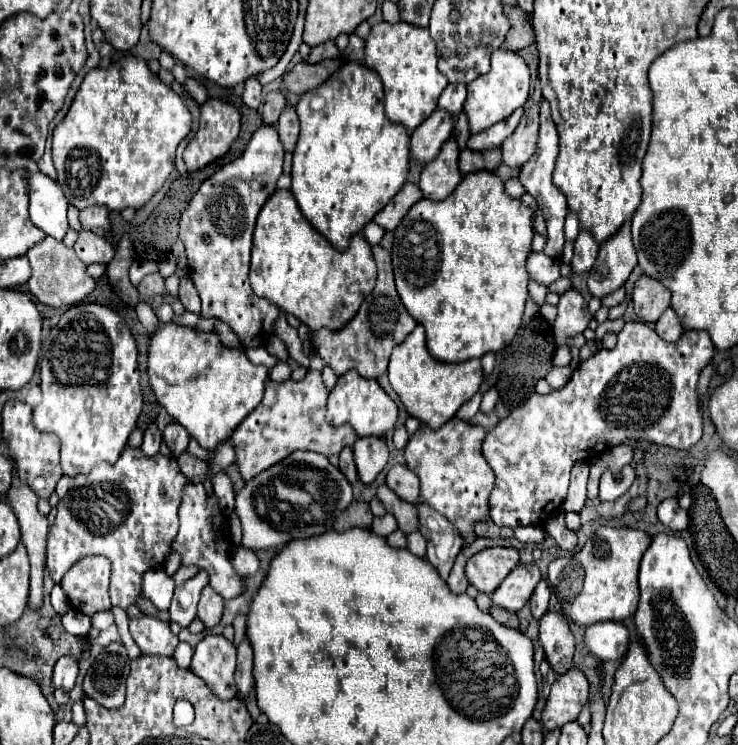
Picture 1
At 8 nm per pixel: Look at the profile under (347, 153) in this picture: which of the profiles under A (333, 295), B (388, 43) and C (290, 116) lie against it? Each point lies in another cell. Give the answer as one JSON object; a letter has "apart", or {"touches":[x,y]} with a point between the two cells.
{"A":{"touches":[316,229]},"B":{"touches":[384,97]},"C":{"touches":[299,128]}}

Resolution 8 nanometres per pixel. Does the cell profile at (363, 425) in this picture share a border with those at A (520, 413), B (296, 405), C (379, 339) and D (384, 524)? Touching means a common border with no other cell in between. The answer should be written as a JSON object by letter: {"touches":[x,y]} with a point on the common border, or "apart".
{"A":"apart","B":{"touches":[335,424]},"C":{"touches":[358,373]},"D":"apart"}

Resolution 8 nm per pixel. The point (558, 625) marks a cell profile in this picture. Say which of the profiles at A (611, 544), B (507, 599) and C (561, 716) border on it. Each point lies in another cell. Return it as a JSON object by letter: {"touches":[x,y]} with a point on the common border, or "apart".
{"A":{"touches":[565,615]},"B":"apart","C":{"touches":[564,671]}}

